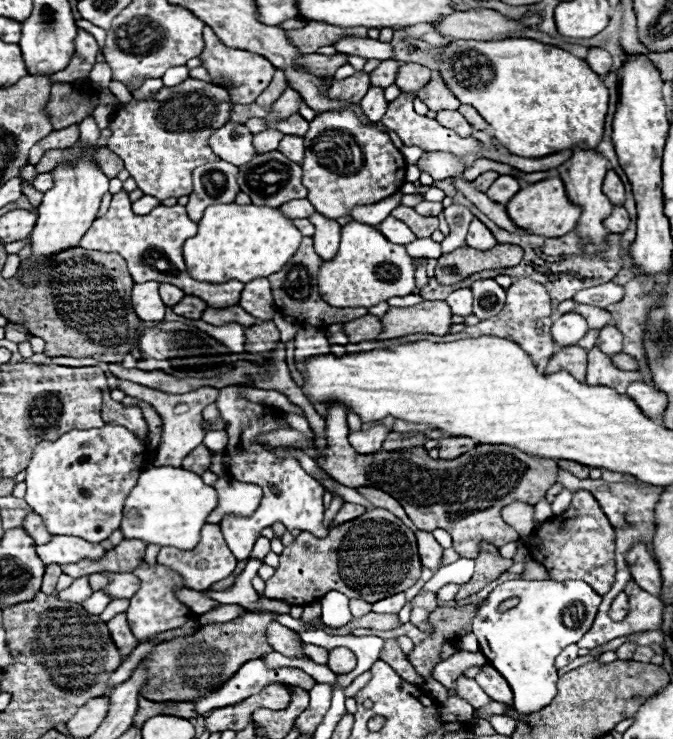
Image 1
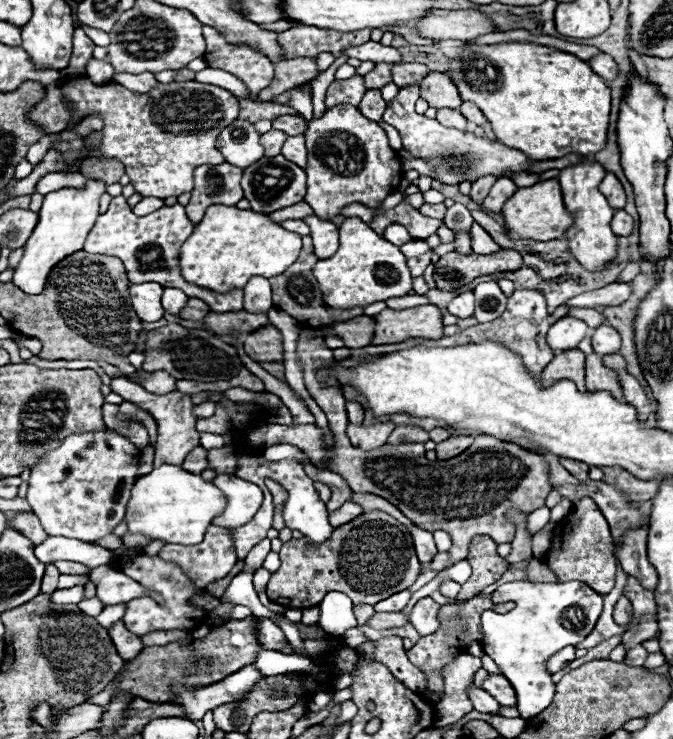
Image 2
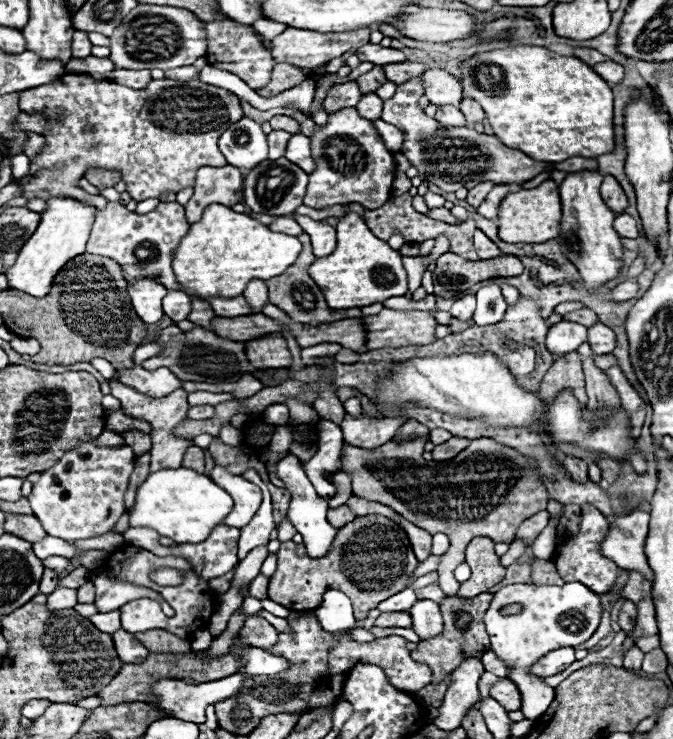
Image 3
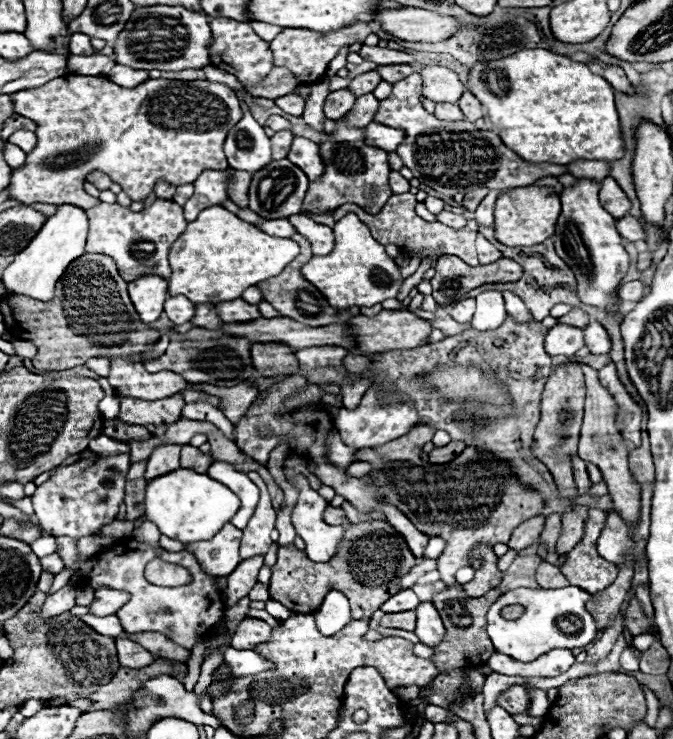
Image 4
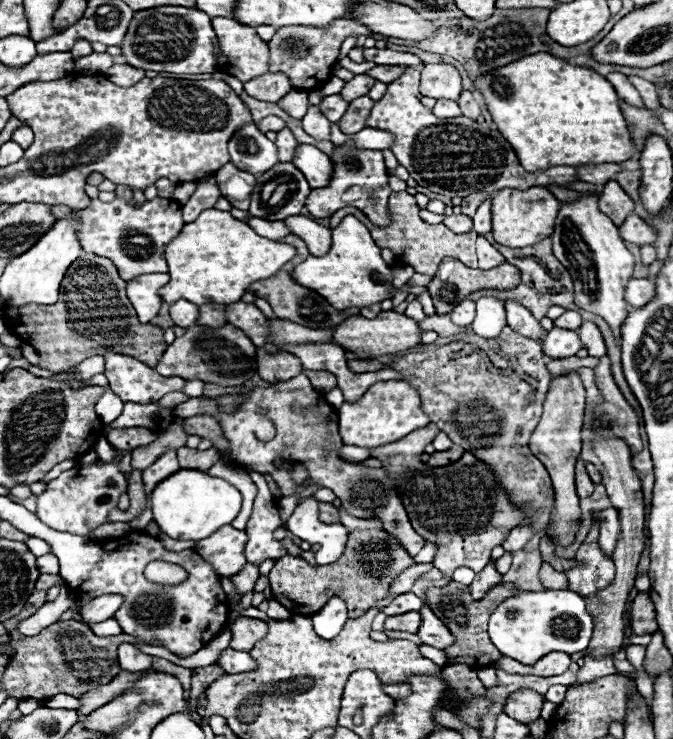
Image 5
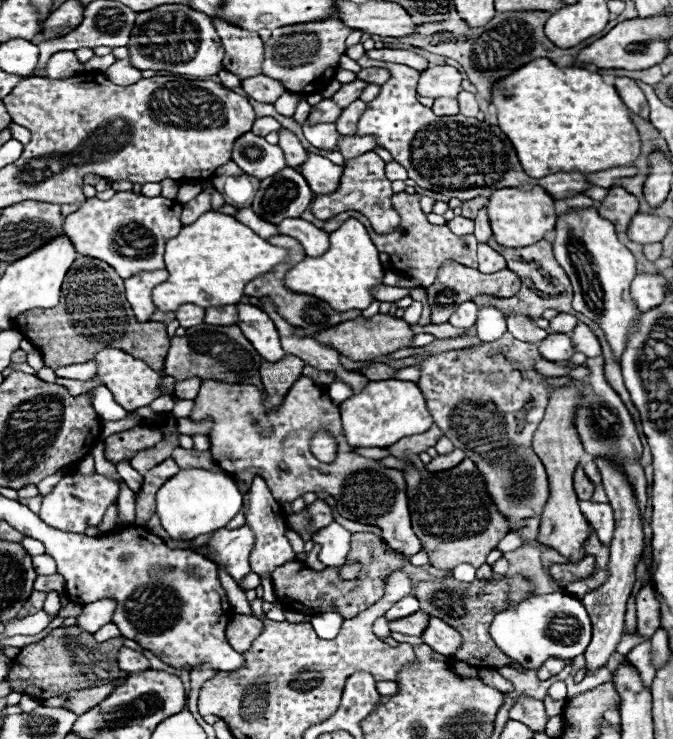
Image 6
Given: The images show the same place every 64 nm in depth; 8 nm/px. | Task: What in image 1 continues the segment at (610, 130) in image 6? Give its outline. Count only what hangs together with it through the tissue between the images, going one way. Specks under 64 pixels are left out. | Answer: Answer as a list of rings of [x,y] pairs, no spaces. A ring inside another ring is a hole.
[[[450,38],[450,44],[440,48],[436,62],[436,76],[444,80],[460,104],[474,106],[476,112],[492,126],[498,144],[516,156],[540,158],[560,150],[572,150],[576,146],[596,148],[602,138],[608,110],[608,88],[584,60],[562,48],[542,44],[532,38],[508,38],[500,42]]]

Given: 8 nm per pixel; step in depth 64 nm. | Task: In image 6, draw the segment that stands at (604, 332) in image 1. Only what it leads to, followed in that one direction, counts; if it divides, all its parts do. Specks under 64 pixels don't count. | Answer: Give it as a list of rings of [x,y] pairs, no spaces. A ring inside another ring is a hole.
[[[578,322],[578,326],[570,332],[570,336],[574,340],[576,352],[584,352],[588,358],[602,356],[602,348],[600,348],[600,342],[598,342],[596,334],[584,322]]]

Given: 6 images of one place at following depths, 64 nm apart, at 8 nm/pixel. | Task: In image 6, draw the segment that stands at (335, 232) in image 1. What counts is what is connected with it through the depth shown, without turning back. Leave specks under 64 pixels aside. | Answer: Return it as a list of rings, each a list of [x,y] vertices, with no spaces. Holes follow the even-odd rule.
[[[302,218],[282,220],[278,224],[278,230],[280,230],[280,234],[300,240],[300,244],[306,250],[306,256],[322,256],[330,246],[330,240],[328,240],[330,234],[324,232],[322,228],[314,226],[312,222],[302,220]]]

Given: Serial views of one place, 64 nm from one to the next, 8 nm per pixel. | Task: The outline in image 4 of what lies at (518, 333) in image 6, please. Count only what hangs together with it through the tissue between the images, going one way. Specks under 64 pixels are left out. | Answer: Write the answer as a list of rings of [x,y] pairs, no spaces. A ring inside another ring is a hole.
[[[504,292],[504,300],[506,300],[506,310],[508,310],[510,316],[518,318],[520,322],[524,322],[524,320],[530,316],[528,308],[524,306],[524,302],[522,302],[516,294],[512,294],[512,292]]]

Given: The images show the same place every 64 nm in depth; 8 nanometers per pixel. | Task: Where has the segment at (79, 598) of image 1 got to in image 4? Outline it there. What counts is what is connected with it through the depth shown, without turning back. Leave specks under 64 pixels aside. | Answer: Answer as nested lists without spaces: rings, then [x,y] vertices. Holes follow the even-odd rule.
[[[64,586],[60,588],[58,592],[50,594],[42,606],[42,618],[48,620],[48,618],[54,618],[62,612],[68,612],[76,602],[74,602],[74,594],[76,590],[72,586]]]

